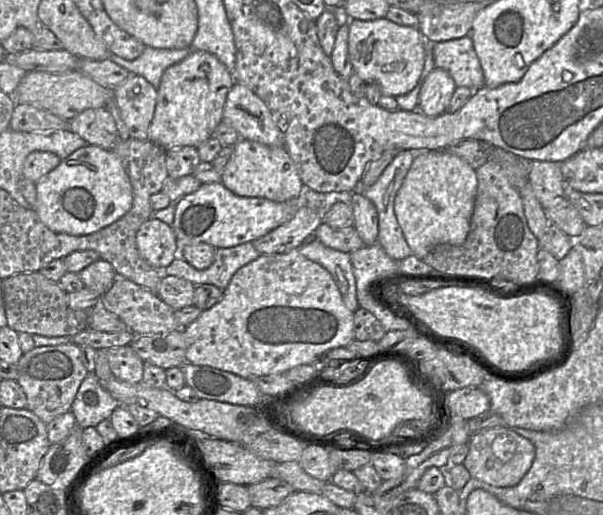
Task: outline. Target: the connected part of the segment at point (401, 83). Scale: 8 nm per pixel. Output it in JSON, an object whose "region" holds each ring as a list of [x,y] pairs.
{"region":[[[351,19],[348,23],[348,54],[356,73],[366,83],[379,86],[382,95],[397,96],[407,94],[418,83],[423,71],[426,40],[418,28],[398,25],[391,20]]]}

